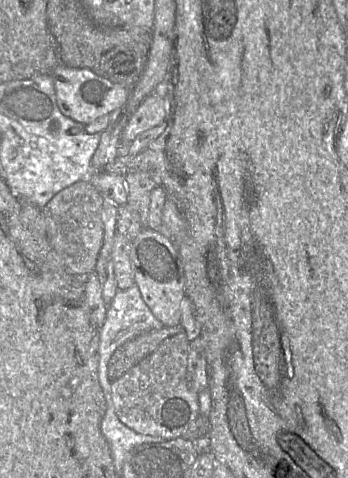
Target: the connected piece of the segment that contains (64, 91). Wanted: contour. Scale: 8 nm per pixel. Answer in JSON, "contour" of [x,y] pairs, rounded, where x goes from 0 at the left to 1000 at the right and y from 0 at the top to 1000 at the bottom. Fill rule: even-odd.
{"contour":[[[172,134],[149,149],[149,163],[170,230],[184,243],[239,262],[356,224],[376,192],[376,184],[325,174],[253,142],[210,142]]]}

